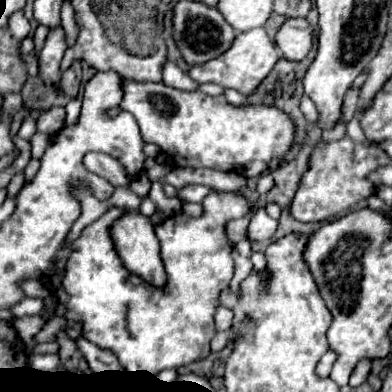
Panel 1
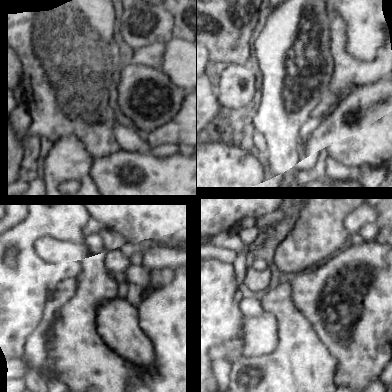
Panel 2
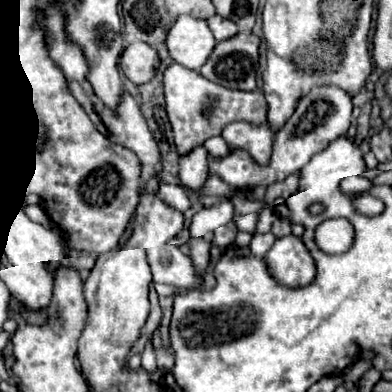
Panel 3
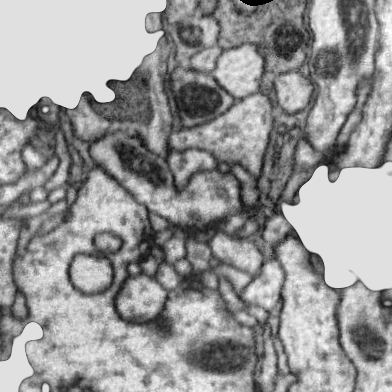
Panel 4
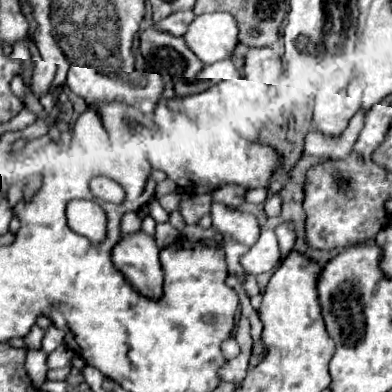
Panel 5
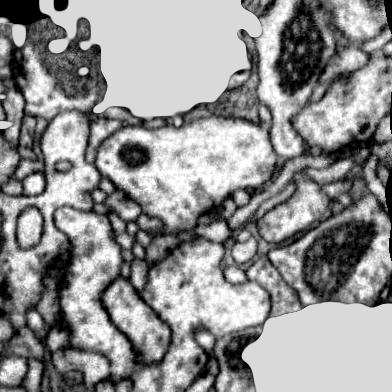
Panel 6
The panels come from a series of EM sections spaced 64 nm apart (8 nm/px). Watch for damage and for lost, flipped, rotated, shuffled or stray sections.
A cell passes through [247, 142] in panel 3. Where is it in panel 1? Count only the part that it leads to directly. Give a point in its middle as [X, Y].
[173, 78]

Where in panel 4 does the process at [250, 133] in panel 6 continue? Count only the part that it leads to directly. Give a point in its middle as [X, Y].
[211, 196]

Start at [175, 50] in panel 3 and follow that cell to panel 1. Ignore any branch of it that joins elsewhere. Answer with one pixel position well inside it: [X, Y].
[246, 7]

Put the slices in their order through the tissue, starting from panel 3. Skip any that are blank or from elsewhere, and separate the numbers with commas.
3, 4, 5, 1, 2, 6

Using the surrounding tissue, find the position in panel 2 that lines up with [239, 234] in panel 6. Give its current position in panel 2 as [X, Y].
[254, 261]

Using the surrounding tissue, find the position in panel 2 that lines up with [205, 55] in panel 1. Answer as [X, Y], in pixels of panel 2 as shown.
[161, 117]

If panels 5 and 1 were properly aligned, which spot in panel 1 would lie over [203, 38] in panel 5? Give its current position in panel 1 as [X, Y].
[242, 8]

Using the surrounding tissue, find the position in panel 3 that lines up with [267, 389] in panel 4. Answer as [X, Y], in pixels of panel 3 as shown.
[167, 364]

